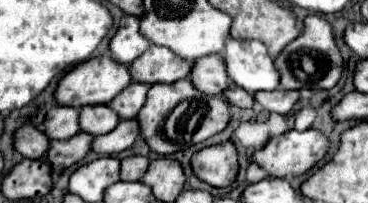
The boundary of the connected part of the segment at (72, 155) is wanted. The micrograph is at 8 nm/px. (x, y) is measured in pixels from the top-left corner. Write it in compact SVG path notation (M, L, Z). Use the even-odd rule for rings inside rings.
M79 132L67 142L51 142L51 148L47 152L47 160L53 166L53 172L63 172L65 168L77 164L85 158L85 154L91 150L93 136L87 132Z

